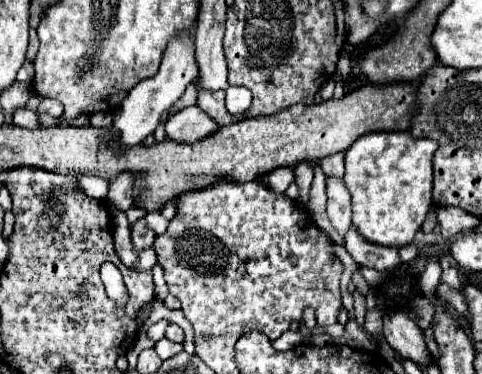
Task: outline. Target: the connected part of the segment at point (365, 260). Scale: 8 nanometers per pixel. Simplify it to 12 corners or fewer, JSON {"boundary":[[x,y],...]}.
{"boundary":[[356,233],[344,247],[364,267],[386,271],[400,263],[396,249],[380,247]]}

